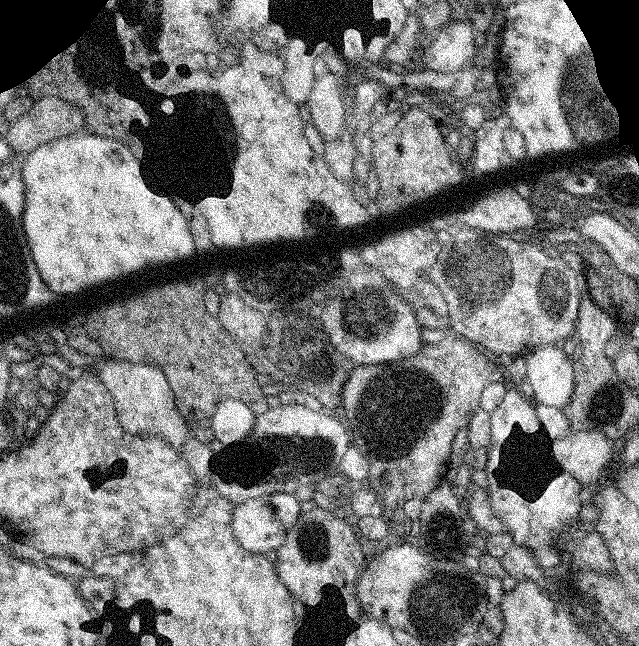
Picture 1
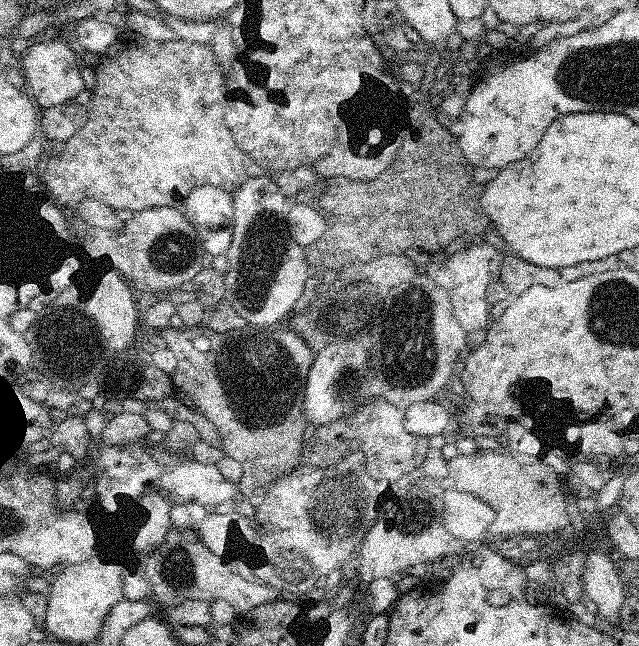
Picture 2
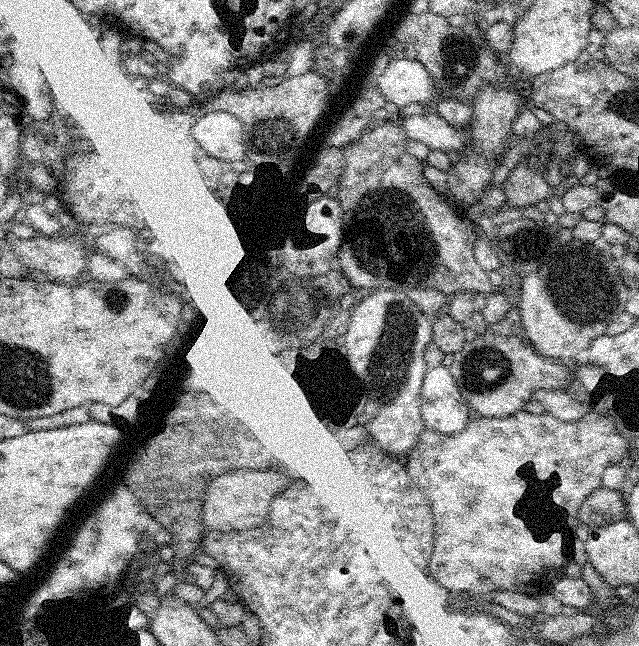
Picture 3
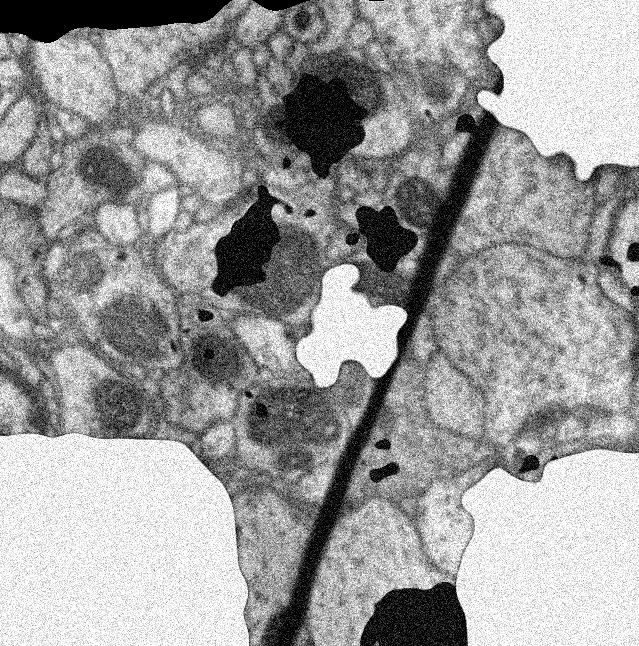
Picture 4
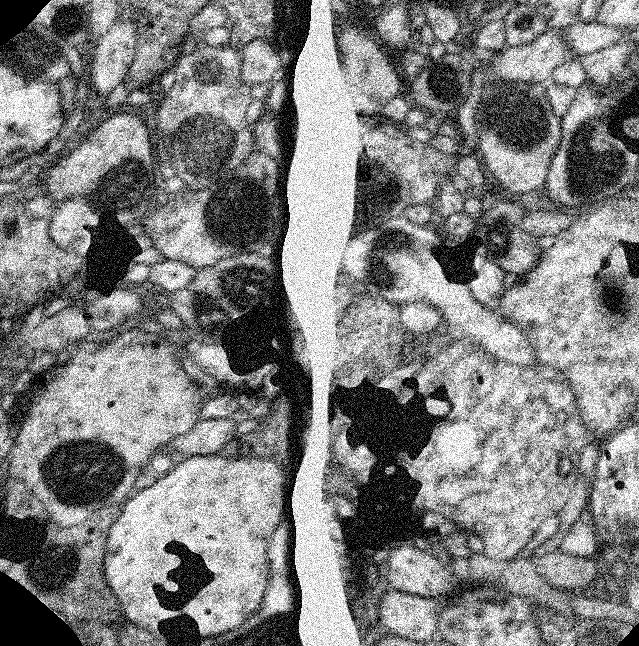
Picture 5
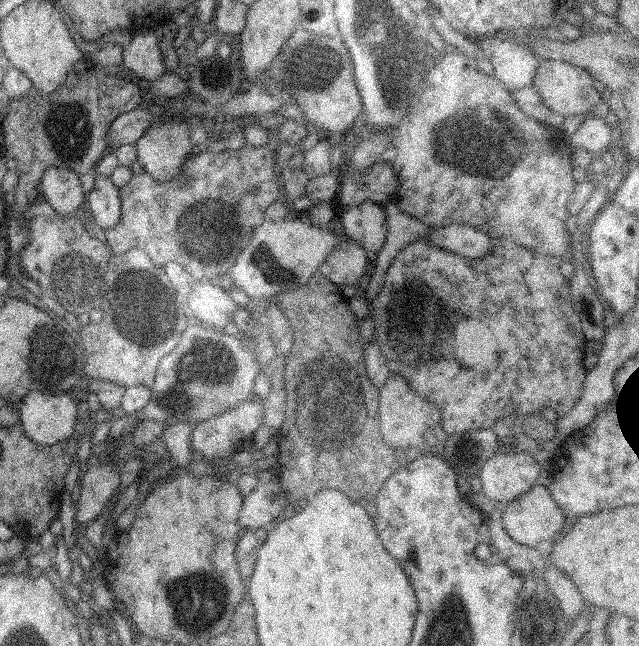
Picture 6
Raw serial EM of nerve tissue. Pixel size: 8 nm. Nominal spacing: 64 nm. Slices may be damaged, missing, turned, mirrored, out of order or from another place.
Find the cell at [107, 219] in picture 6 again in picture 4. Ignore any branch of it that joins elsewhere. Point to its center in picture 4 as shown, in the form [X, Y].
[166, 204]

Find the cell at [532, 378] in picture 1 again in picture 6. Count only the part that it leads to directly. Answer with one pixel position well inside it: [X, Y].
[62, 188]

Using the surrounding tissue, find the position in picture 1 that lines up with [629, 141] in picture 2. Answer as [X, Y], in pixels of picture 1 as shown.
[44, 201]

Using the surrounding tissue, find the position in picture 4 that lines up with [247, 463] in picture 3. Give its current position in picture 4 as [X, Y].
[420, 377]

